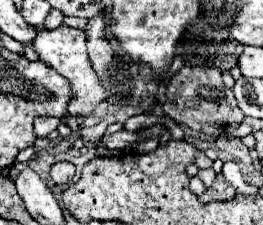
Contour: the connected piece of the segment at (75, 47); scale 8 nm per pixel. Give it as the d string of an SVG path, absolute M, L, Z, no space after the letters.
M62 24L56 30L42 28L42 30L36 32L36 40L32 40L32 46L34 46L36 54L40 56L40 60L44 64L48 64L56 72L60 72L70 82L72 102L68 102L68 116L74 116L74 118L88 118L88 116L92 116L96 106L106 98L106 92L104 92L96 72L90 66L84 32L78 30L78 28L70 28L66 24Z

